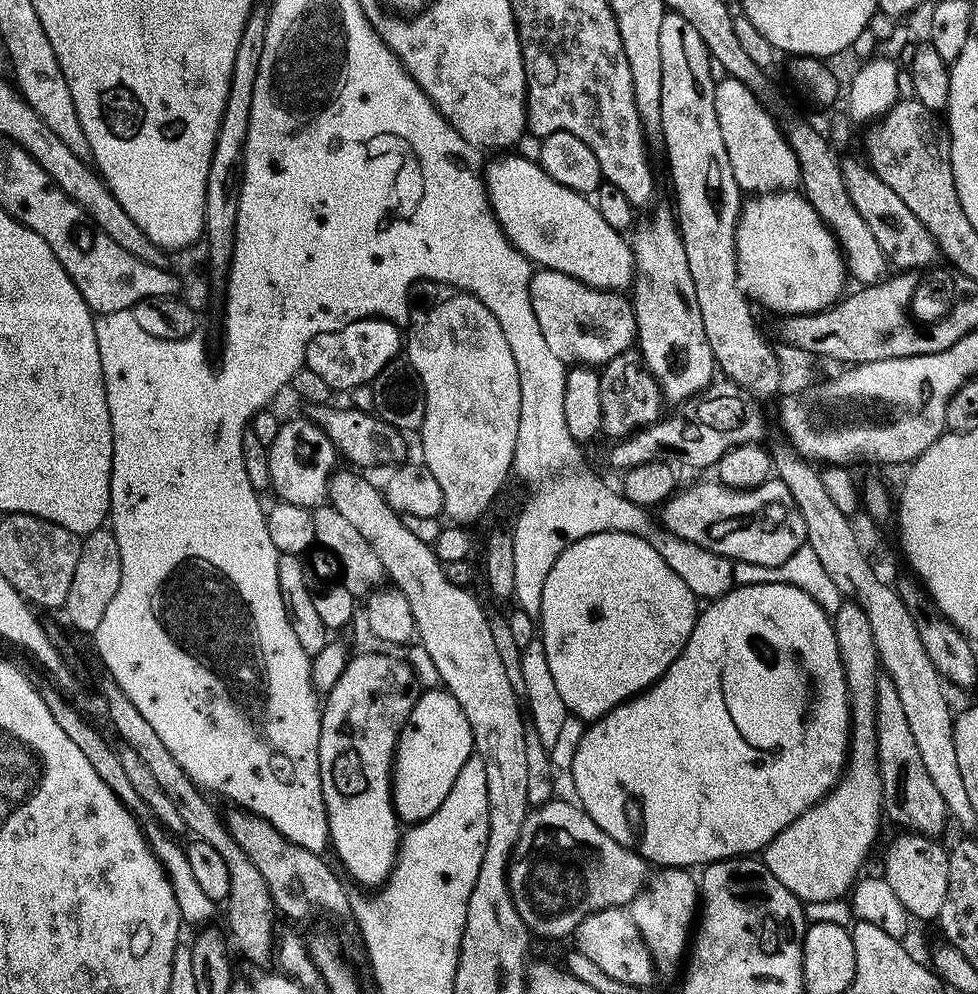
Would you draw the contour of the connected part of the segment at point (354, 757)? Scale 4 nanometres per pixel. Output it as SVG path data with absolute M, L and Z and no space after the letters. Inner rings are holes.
M364 652L349 659L338 682L322 700L320 737L318 738L318 766L322 782L322 798L328 815L328 839L331 851L336 851L344 868L361 884L361 889L376 890L388 881L400 850L402 824L392 805L392 766L400 731L410 718L410 710L421 694L407 659L387 656L384 652Z

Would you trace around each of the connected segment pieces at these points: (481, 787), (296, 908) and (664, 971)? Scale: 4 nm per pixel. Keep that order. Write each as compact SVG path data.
M474 754L469 758L466 766L462 766L458 778L454 778L454 786L450 786L446 802L442 802L442 806L438 806L438 810L434 810L430 818L421 820L420 824L444 848L444 874L470 874L478 878L490 826L486 802L486 770L480 756Z
M238 810L234 814L228 824L234 842L238 842L238 846L242 846L246 858L250 858L250 862L254 862L258 874L262 874L262 878L270 890L272 903L281 917L289 916L292 920L312 920L315 916L347 917L351 913L350 892L344 889L343 882L336 877L335 870L323 860L325 857L321 853L311 852L290 842L281 832L274 830L274 826L270 826L261 816L256 816L253 812Z
M661 867L657 872L660 873L657 876L655 873L643 891L632 899L630 915L634 926L638 926L638 934L643 938L644 945L652 955L657 973L663 977L672 976L676 971L679 973L682 961L689 951L690 933L698 916L698 880L686 868Z

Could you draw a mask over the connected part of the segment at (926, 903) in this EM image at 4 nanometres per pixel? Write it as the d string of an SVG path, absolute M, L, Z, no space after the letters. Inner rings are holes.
M903 830L897 831L896 834L890 844L881 849L878 858L879 879L883 880L886 886L890 886L890 894L894 894L894 898L898 898L898 902L902 902L902 906L906 906L908 913L917 921L935 917L942 906L948 885L945 853L940 853L931 840L911 836Z

